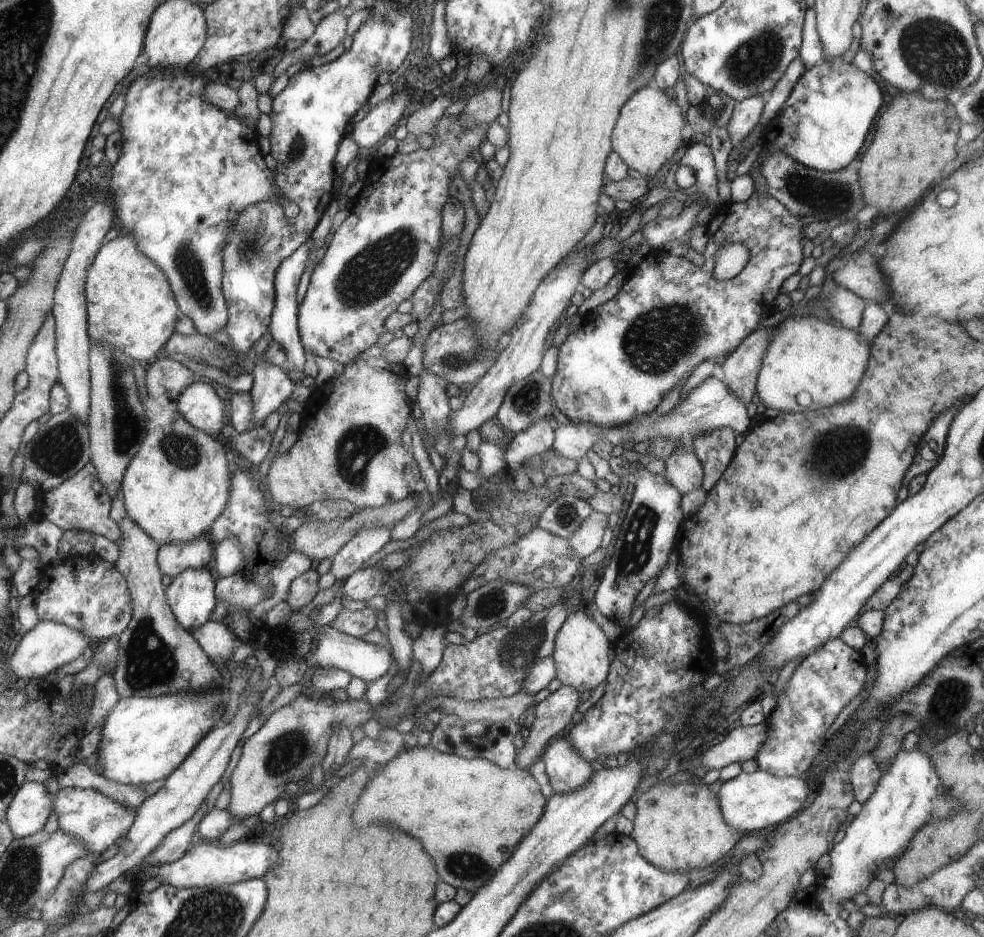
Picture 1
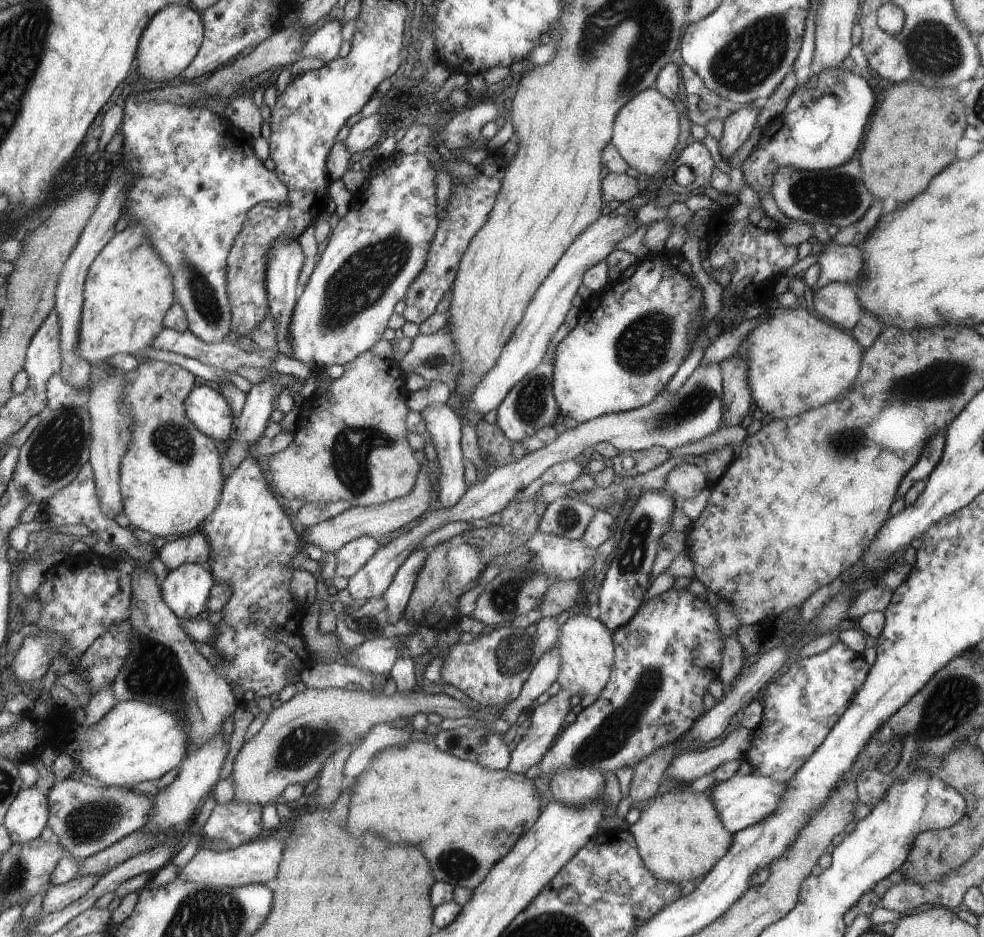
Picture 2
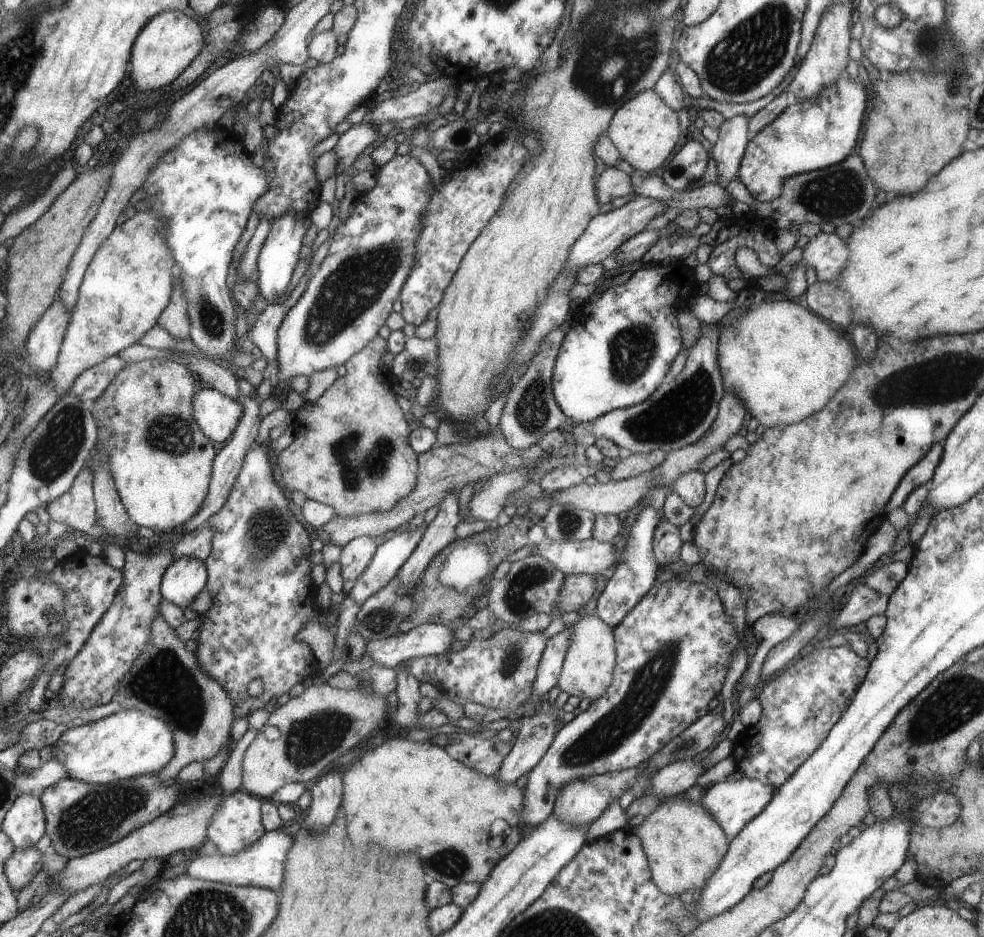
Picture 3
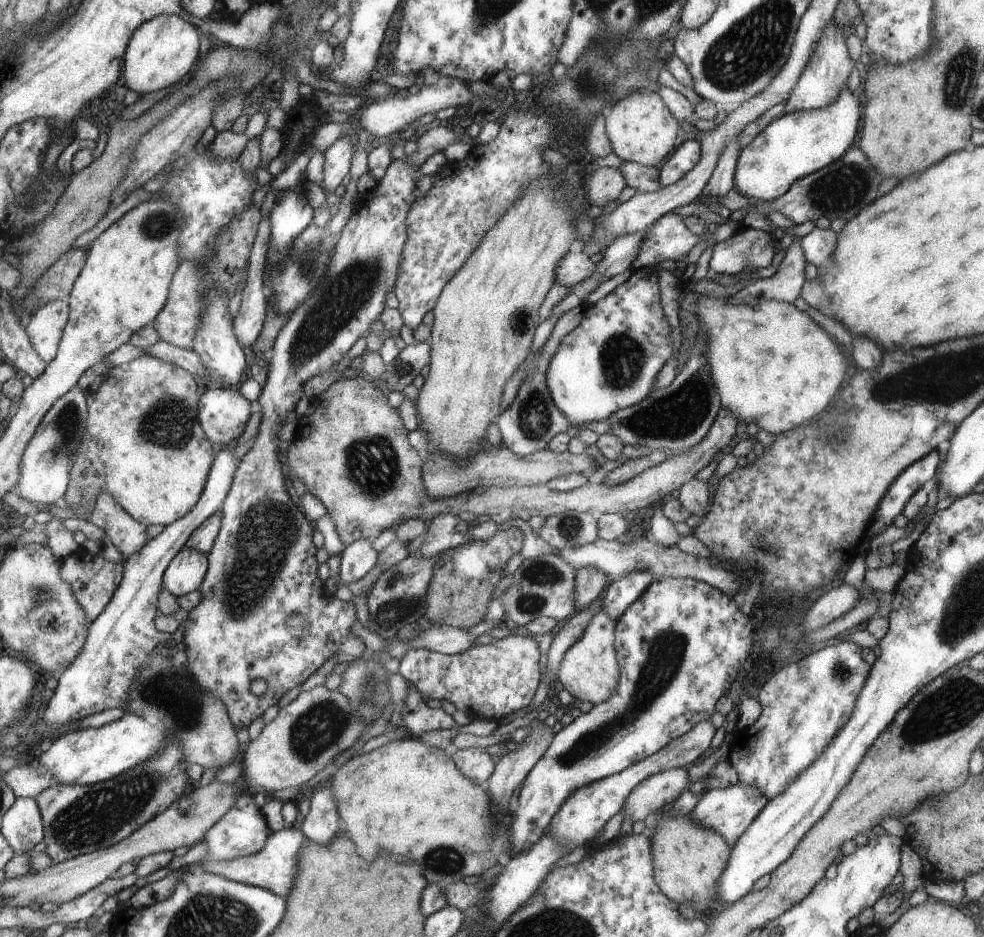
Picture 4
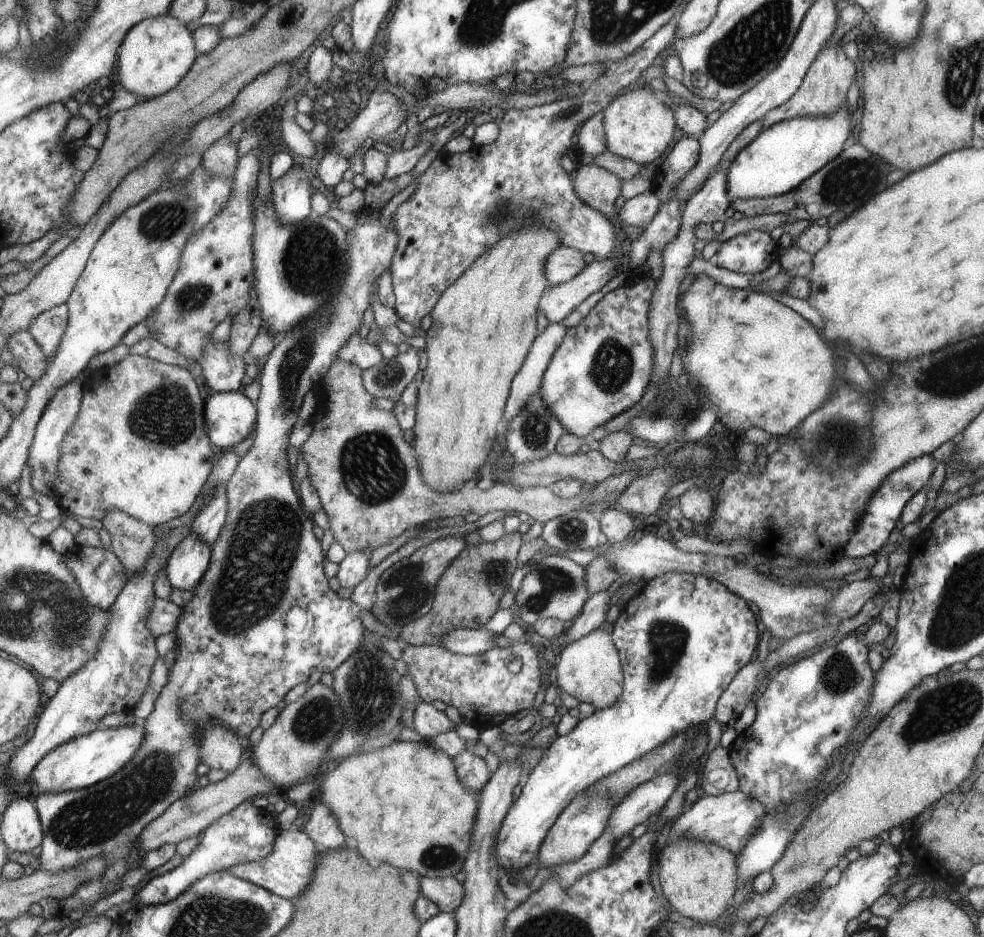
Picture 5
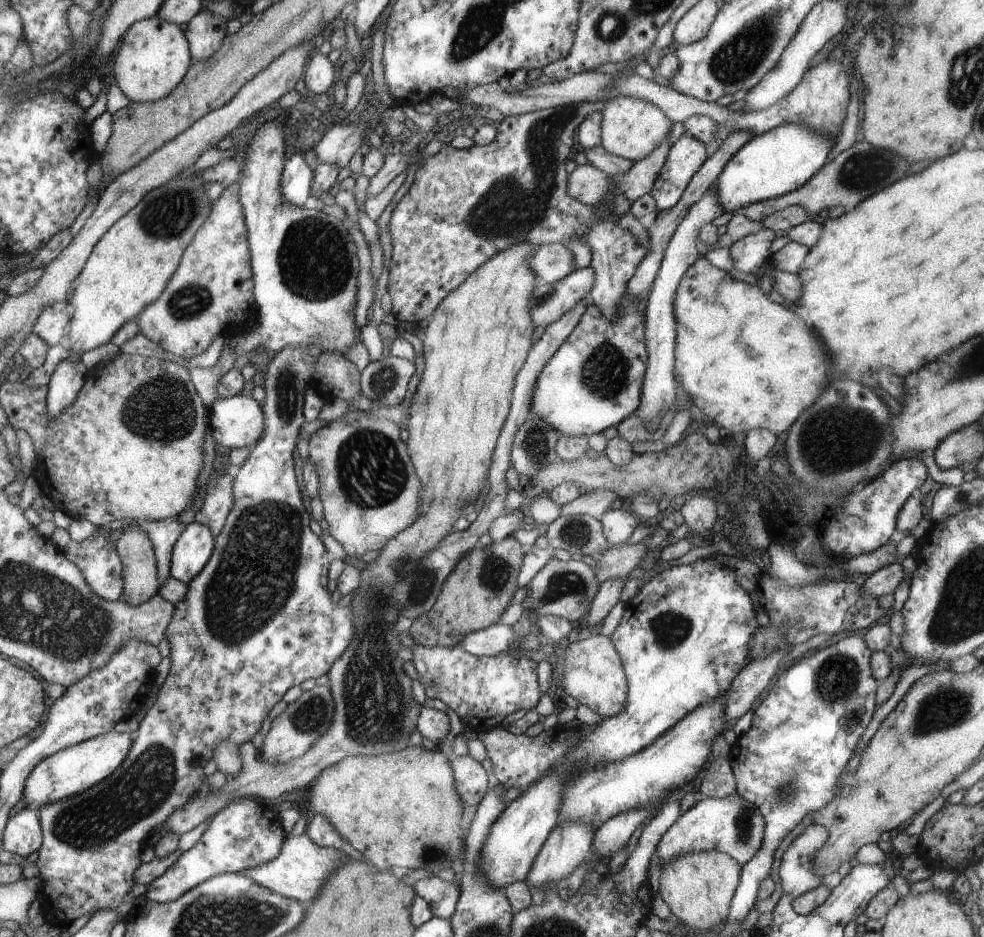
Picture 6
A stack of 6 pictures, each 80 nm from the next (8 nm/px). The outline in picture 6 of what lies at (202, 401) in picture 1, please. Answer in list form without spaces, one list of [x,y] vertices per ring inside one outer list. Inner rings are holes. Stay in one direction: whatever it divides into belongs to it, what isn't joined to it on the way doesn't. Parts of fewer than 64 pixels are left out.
[[[252,396],[217,398],[209,416],[213,439],[226,448],[252,448],[265,432],[263,407]]]

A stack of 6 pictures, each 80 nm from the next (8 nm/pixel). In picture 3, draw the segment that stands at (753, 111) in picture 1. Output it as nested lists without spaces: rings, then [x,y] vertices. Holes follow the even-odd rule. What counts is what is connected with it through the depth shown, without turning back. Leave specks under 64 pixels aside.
[[[746,115],[735,116],[721,124],[718,140],[711,153],[716,161],[716,183],[723,189],[738,178],[737,172],[746,147],[755,139],[750,136],[748,125],[749,117]]]

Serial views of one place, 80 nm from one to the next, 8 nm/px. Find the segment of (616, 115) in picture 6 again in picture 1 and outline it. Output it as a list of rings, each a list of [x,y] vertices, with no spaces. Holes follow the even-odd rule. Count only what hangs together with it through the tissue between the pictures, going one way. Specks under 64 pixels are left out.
[[[647,86],[637,90],[626,102],[615,125],[614,150],[629,166],[638,170],[642,177],[654,178],[660,166],[670,159],[682,142],[682,130],[686,122],[674,100],[670,100],[660,89],[652,90]]]

